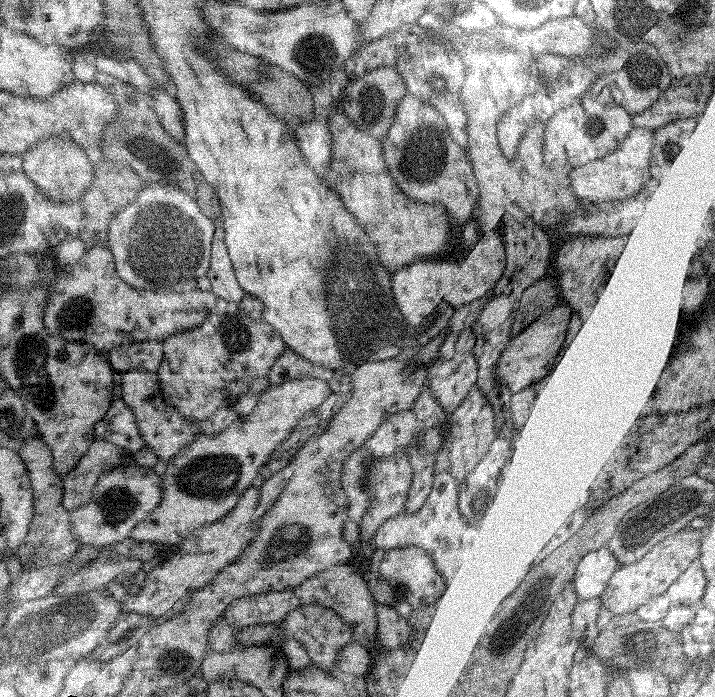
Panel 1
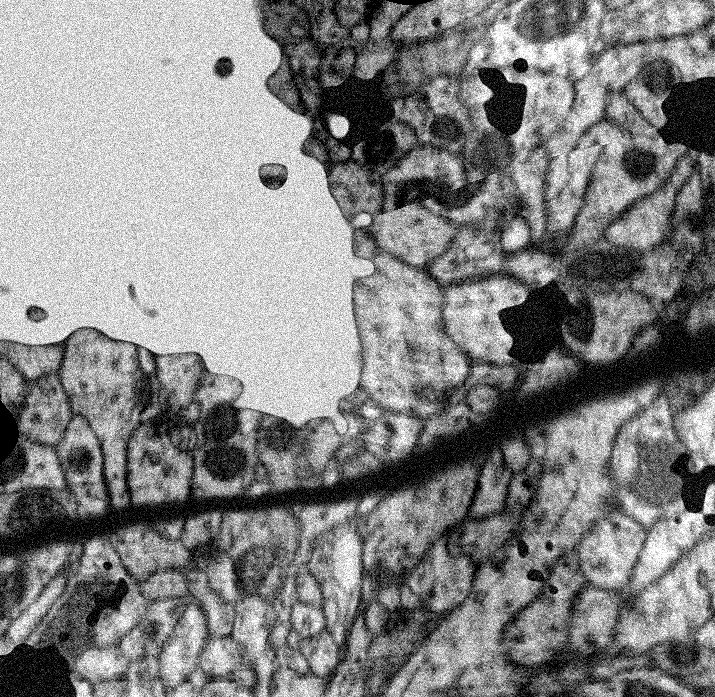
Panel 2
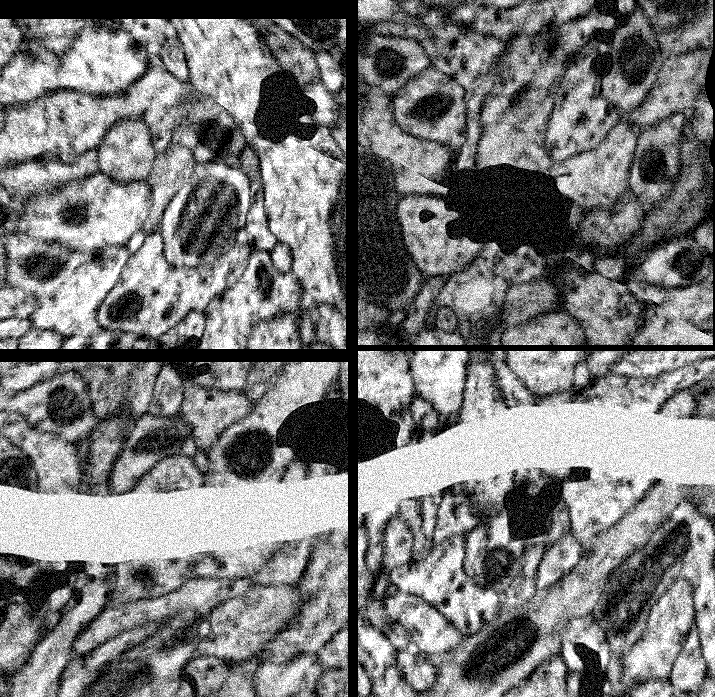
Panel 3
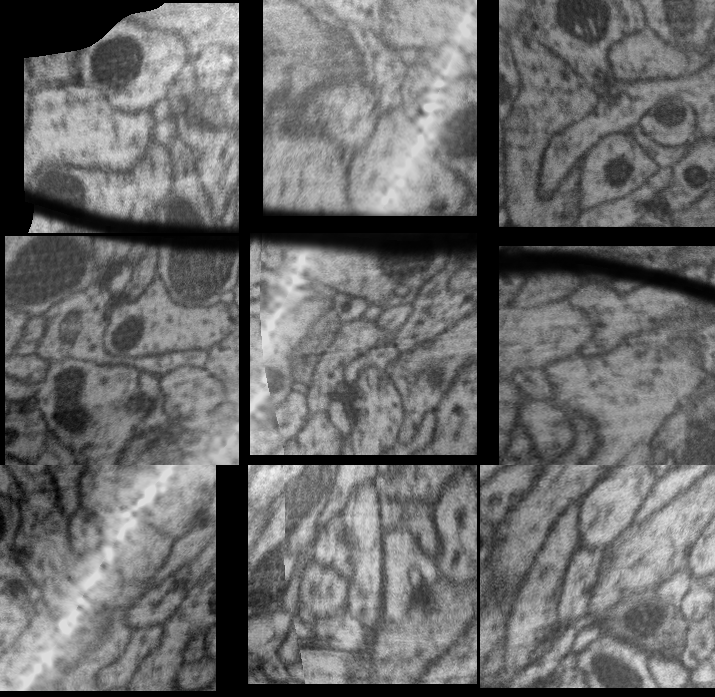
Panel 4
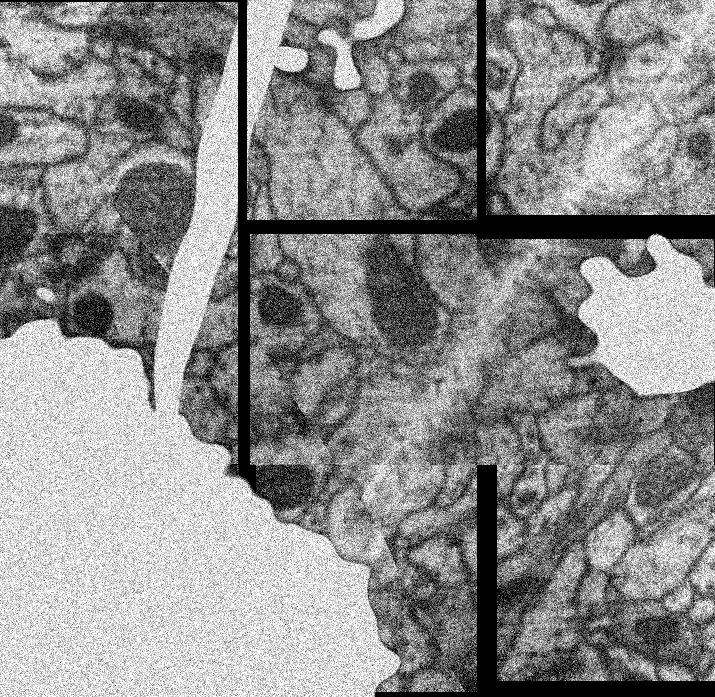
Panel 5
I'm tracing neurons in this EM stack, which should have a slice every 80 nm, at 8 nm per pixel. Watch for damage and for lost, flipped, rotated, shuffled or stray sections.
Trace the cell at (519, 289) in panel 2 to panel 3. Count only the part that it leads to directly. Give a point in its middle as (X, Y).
(442, 240)

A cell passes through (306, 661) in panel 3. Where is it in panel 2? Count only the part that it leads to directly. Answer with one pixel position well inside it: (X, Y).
(254, 620)

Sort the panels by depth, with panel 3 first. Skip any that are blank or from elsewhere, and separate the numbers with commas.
3, 1, 5, 4, 2

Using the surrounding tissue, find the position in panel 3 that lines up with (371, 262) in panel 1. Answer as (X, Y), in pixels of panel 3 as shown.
(389, 192)

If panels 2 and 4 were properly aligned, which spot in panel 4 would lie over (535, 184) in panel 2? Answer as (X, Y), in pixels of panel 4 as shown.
(524, 170)

